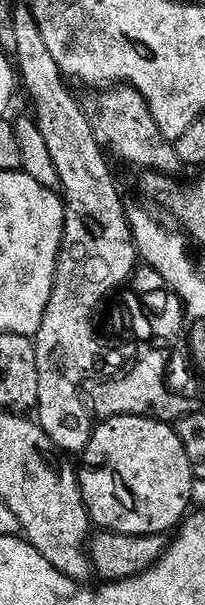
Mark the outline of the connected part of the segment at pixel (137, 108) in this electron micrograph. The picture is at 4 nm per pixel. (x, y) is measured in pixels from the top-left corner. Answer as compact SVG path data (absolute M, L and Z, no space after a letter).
M119 84L112 88L91 90L86 94L85 98L82 97L81 107L92 122L96 142L102 149L112 157L115 155L139 167L139 170L154 170L170 176L182 171L176 145L160 132L149 102L137 89L128 84Z

